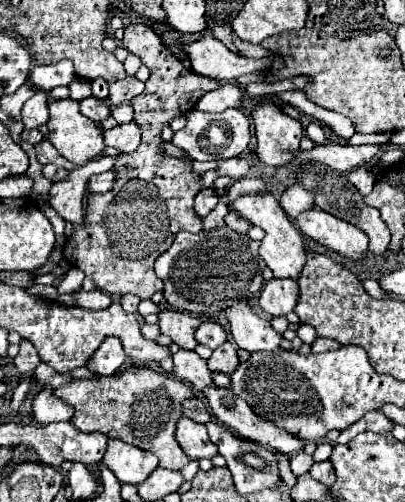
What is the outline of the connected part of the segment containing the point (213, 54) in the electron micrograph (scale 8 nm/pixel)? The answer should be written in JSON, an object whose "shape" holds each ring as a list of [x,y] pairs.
{"shape":[[[203,37],[195,43],[185,45],[185,51],[191,59],[191,69],[203,77],[217,81],[233,81],[241,75],[267,71],[273,65],[273,57],[251,59],[239,53],[229,51],[219,39]]]}

